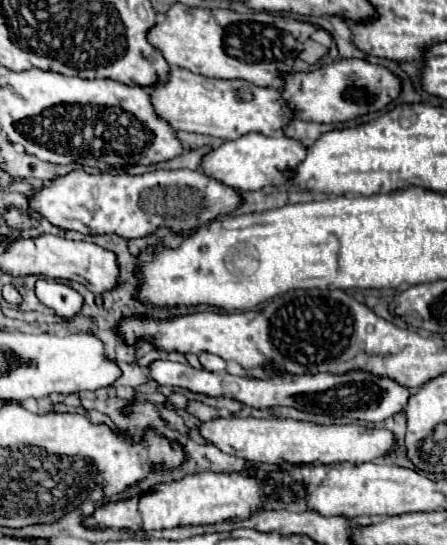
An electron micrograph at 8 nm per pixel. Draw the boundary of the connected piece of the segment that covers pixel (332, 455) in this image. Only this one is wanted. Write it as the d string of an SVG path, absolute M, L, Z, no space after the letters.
M214 417L200 425L200 435L216 445L220 451L236 455L254 463L270 465L320 465L320 463L368 463L394 445L394 437L386 429L368 429L362 425L316 425L294 419L240 419L240 417Z

